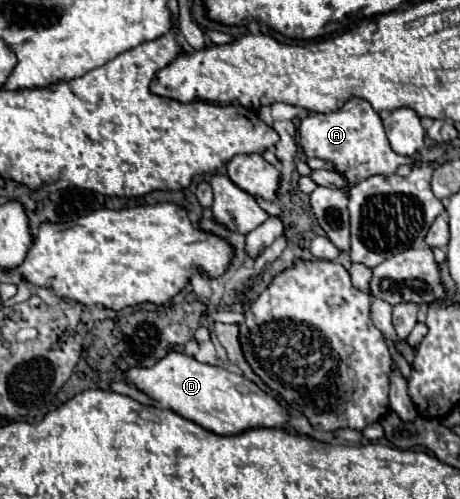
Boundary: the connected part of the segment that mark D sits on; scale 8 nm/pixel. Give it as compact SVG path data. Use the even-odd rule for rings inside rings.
M169 351L153 367L131 367L125 371L125 377L127 383L143 391L159 407L167 407L219 435L237 435L251 427L285 427L285 421L289 419L289 413L273 397L243 375L199 363L179 351ZM239 385L245 385L247 393L241 393Z

